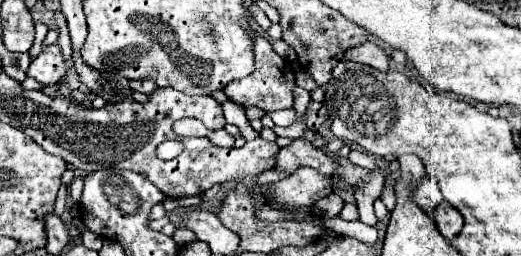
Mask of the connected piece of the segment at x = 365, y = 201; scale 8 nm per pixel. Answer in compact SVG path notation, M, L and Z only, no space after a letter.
M374 169L370 171L364 181L360 185L354 187L354 197L356 197L356 205L360 211L360 221L374 227L378 223L372 203L380 197L382 187L384 187L384 179L386 179L386 171L384 169Z

